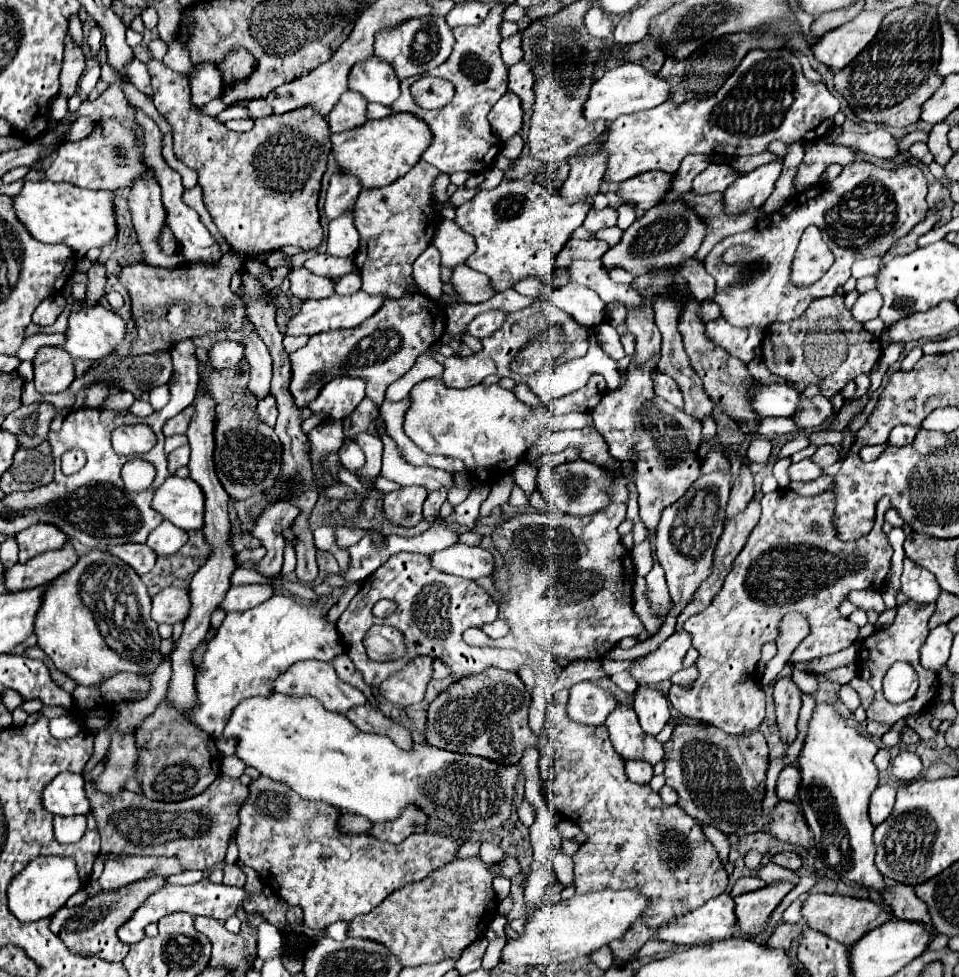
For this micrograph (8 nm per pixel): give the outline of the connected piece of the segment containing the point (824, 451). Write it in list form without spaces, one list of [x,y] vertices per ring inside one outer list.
[[[830,444],[820,446],[816,450],[816,454],[812,456],[812,462],[816,462],[822,468],[824,466],[830,466],[830,464],[834,464],[838,460],[838,452],[840,452],[840,446],[830,446]]]

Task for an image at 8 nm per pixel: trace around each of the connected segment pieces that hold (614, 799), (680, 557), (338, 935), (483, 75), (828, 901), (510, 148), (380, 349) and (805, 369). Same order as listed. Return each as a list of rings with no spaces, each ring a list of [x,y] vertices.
[[[566,690],[554,692],[552,700],[548,702],[544,732],[548,734],[554,748],[554,774],[548,784],[552,796],[548,796],[546,802],[554,810],[556,818],[572,820],[588,836],[580,850],[572,856],[576,892],[588,894],[598,890],[628,888],[640,892],[650,900],[648,908],[632,924],[632,928],[628,928],[628,932],[620,940],[608,944],[616,958],[630,960],[632,954],[640,950],[646,940],[656,938],[656,930],[660,924],[676,916],[682,916],[684,912],[690,912],[692,908],[698,908],[700,904],[720,896],[728,886],[728,874],[718,858],[718,852],[704,836],[698,820],[692,820],[692,816],[688,816],[678,806],[666,806],[660,794],[654,792],[650,786],[640,786],[628,780],[624,772],[624,760],[616,756],[606,726],[576,724],[566,716]]]
[[[712,472],[712,474],[700,476],[688,488],[688,492],[680,500],[676,500],[676,504],[668,506],[662,512],[662,518],[660,518],[660,524],[658,524],[658,532],[656,532],[656,558],[658,558],[660,566],[666,572],[666,582],[668,582],[668,588],[670,588],[674,610],[670,610],[668,620],[664,622],[664,626],[662,626],[662,630],[658,632],[656,638],[648,638],[646,642],[640,642],[640,644],[636,644],[630,650],[622,650],[620,646],[616,646],[604,658],[608,658],[608,660],[630,660],[630,658],[638,658],[638,656],[642,656],[646,652],[656,650],[658,644],[662,640],[666,640],[674,632],[676,618],[680,616],[680,612],[684,610],[684,606],[692,600],[696,588],[712,572],[714,550],[716,550],[718,538],[722,534],[724,522],[726,522],[728,496],[730,496],[730,474]]]
[[[336,922],[336,924],[328,926],[328,930],[322,932],[322,936],[332,938],[332,940],[344,940],[346,938],[346,930],[348,930],[348,922]]]
[[[494,4],[490,8],[488,20],[484,20],[478,26],[456,26],[454,28],[456,42],[454,42],[454,50],[452,50],[450,58],[444,64],[440,64],[438,68],[434,68],[432,72],[428,72],[430,76],[446,78],[456,86],[456,94],[450,104],[446,104],[440,110],[432,110],[432,112],[416,108],[416,104],[412,104],[412,98],[410,98],[412,78],[404,78],[400,82],[400,96],[390,106],[392,114],[410,112],[426,122],[428,130],[432,132],[432,142],[424,150],[422,160],[436,166],[444,174],[482,172],[488,166],[492,166],[498,156],[500,140],[496,140],[486,116],[488,116],[492,104],[508,90],[508,66],[502,62],[500,48],[498,48],[498,44],[502,40],[500,24],[504,20],[502,18],[504,8],[506,8],[506,4]]]
[[[810,894],[802,902],[802,916],[812,930],[818,930],[844,946],[856,944],[856,940],[860,940],[866,932],[870,932],[890,920],[890,914],[884,908],[880,908],[878,904],[874,904],[872,900],[856,900],[856,898],[836,896],[836,894],[832,894],[832,896],[830,894]]]
[[[516,134],[516,136],[512,136],[510,140],[504,140],[502,142],[502,150],[500,150],[500,154],[502,156],[506,156],[508,160],[516,160],[518,156],[520,156],[520,152],[522,152],[522,138]]]
[[[412,294],[398,300],[388,300],[376,314],[372,314],[356,328],[312,336],[306,346],[290,354],[290,394],[296,406],[302,410],[302,420],[308,418],[308,404],[328,382],[338,376],[358,376],[366,380],[368,398],[376,404],[382,404],[388,386],[402,378],[414,366],[416,358],[442,338],[446,330],[444,320],[444,308],[438,306],[436,300],[424,294]]]
[[[838,294],[814,300],[810,308],[804,312],[804,316],[792,322],[783,324],[776,322],[768,328],[762,340],[762,360],[772,374],[792,382],[798,392],[804,392],[806,386],[816,384],[826,398],[836,396],[846,386],[846,382],[854,380],[858,374],[870,374],[876,362],[880,360],[880,354],[882,354],[880,340],[874,334],[866,332],[864,326],[852,318],[850,310],[844,306],[844,298]]]

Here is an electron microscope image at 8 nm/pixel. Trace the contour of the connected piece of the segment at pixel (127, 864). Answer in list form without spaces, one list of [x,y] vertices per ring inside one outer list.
[[[124,856],[122,860],[108,860],[98,882],[102,884],[104,890],[108,890],[108,888],[128,886],[138,880],[148,880],[152,876],[168,878],[180,872],[184,872],[184,868],[180,866],[178,860],[172,860],[172,858]]]

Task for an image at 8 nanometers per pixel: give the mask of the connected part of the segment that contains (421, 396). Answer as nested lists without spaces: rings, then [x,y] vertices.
[[[428,378],[416,384],[410,396],[412,396],[412,408],[408,410],[408,416],[404,420],[404,432],[408,434],[408,438],[426,454],[442,454],[462,460],[468,472],[472,472],[484,484],[486,482],[494,484],[504,474],[508,474],[508,470],[514,468],[518,460],[522,460],[528,448],[536,444],[538,430],[554,426],[554,414],[548,408],[544,408],[544,412],[532,412],[524,402],[520,402],[514,396],[514,392],[504,390],[498,384],[492,386],[478,384],[472,388],[458,390],[458,388],[446,388],[444,384],[440,384],[438,378]]]

